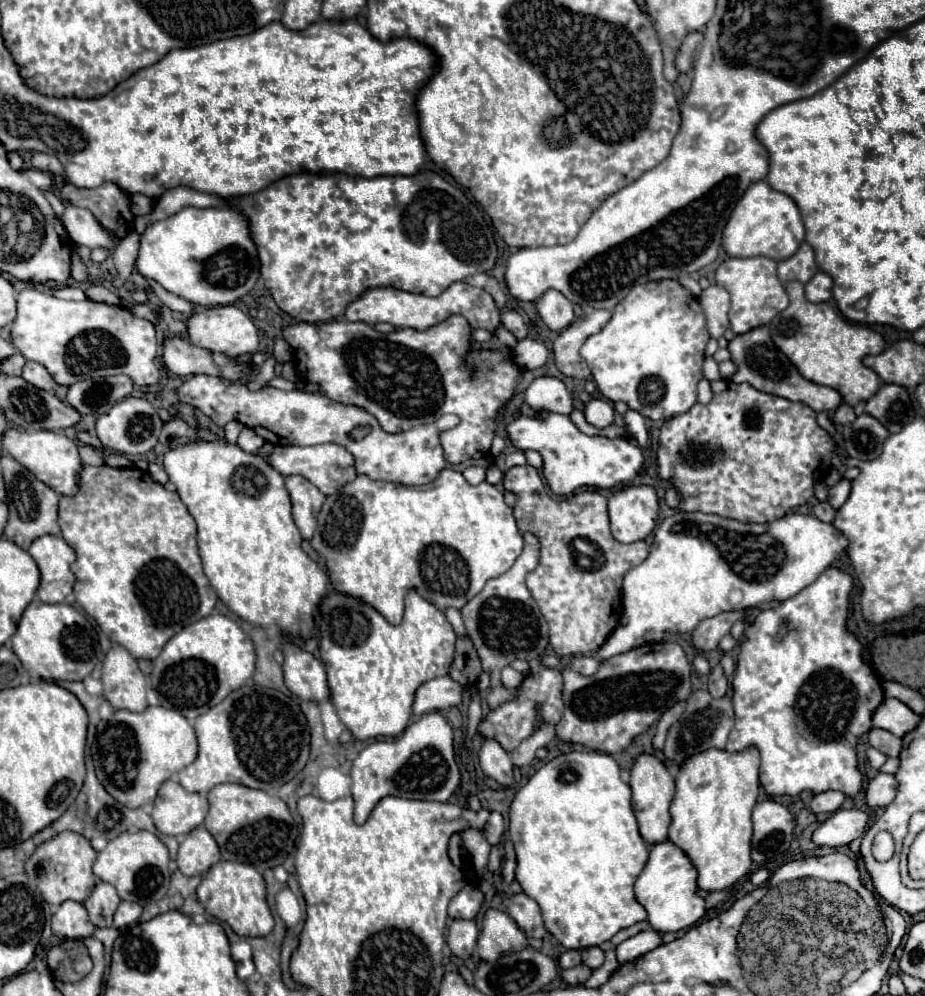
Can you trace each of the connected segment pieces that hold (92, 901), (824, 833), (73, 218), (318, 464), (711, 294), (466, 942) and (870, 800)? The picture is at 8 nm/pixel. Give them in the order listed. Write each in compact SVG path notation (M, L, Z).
M97 880L95 884L95 890L91 892L91 896L83 902L87 912L89 912L89 918L95 926L99 928L105 928L105 926L111 926L113 922L113 914L119 906L119 896L115 892L115 886L113 884L107 884L103 880Z
M841 808L813 832L813 842L817 846L829 846L829 848L851 844L865 832L869 818L871 816L861 808L849 808L849 810Z
M65 206L65 214L63 214L63 226L67 230L67 234L71 236L71 240L75 244L83 244L87 248L109 248L113 250L113 246L117 244L117 238L113 238L95 218L89 210L79 208L79 206Z
M319 444L319 446L277 446L269 456L267 464L275 468L279 474L289 476L289 474L299 474L313 482L325 496L335 494L343 484L349 484L355 480L357 472L353 466L353 456L339 444Z
M709 286L707 290L701 292L699 304L705 310L707 330L709 330L711 338L723 336L723 332L729 328L729 316L727 316L729 306L731 306L729 292L719 286Z
M453 920L447 930L447 946L453 956L467 960L477 944L479 928L473 920Z
M879 772L867 786L865 790L865 796L867 796L867 804L873 806L873 808L881 808L881 806L887 806L893 802L897 794L897 780L895 780L895 774L885 774L885 772Z

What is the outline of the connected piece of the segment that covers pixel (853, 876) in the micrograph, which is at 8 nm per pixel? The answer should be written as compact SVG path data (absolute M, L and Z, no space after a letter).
M833 852L827 856L815 856L815 858L807 858L807 860L797 860L795 878L805 878L805 876L823 878L823 880L831 880L831 882L845 882L857 892L863 886L861 874L857 870L857 862L839 852Z

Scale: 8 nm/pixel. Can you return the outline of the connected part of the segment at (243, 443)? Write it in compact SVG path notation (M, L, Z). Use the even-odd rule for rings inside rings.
M243 428L243 432L239 434L239 438L237 438L237 444L239 444L239 448L243 448L245 452L251 452L251 454L255 454L255 452L259 452L259 448L263 446L263 438L261 436L257 436L251 428Z

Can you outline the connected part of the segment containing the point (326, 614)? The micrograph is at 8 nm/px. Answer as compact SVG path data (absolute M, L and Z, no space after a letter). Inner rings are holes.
M415 590L407 592L405 596L405 616L399 626L391 626L377 610L369 604L343 596L339 592L331 592L323 598L319 606L319 652L321 662L327 668L327 680L331 688L331 702L341 718L341 722L351 730L357 740L373 740L373 738L387 738L397 736L407 728L411 718L411 708L415 700L415 692L427 680L437 676L449 674L449 668L455 660L455 642L457 636L447 622L445 614L437 610L433 604L423 600Z

